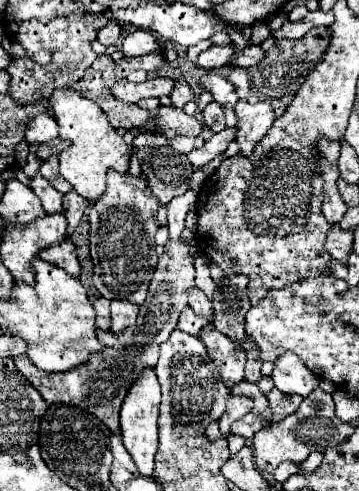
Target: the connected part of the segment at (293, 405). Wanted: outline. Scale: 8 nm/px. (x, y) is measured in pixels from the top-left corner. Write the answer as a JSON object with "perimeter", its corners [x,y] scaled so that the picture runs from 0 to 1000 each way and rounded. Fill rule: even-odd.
{"perimeter":[[[758,792],[747,804],[747,821],[758,833],[758,862],[774,862],[797,845],[819,841],[836,829],[836,804],[791,804],[774,792]]]}

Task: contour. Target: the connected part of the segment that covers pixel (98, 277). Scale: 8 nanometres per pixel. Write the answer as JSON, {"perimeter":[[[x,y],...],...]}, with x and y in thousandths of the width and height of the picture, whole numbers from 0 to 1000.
{"perimeter":[[[301,348],[301,381],[251,426],[251,523],[262,536],[262,585],[295,609],[401,617],[440,519],[429,475],[440,470],[435,430],[446,413],[412,381],[401,352],[368,360],[357,348]]]}

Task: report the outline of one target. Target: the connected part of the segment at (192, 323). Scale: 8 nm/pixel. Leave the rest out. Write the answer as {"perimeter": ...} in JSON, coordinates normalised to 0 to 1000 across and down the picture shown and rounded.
{"perimeter":[[[524,625],[524,633],[507,633],[507,637],[501,637],[496,670],[501,670],[501,674],[518,674],[518,678],[529,678],[529,682],[540,682],[540,686],[552,686],[552,678],[563,674],[563,666],[568,666],[574,658],[579,658],[579,654],[574,654],[568,646],[546,646],[540,633]]]}

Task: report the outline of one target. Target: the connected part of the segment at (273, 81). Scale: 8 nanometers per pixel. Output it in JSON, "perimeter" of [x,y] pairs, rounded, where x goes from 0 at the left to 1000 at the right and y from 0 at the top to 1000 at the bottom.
{"perimeter":[[[875,55],[858,63],[841,79],[774,79],[763,96],[735,112],[730,128],[696,141],[702,177],[713,181],[713,193],[724,202],[780,202],[786,193],[825,181],[825,169],[841,169],[864,153],[864,136],[891,124],[891,112],[903,112],[908,96],[919,92],[919,59],[914,55]]]}

